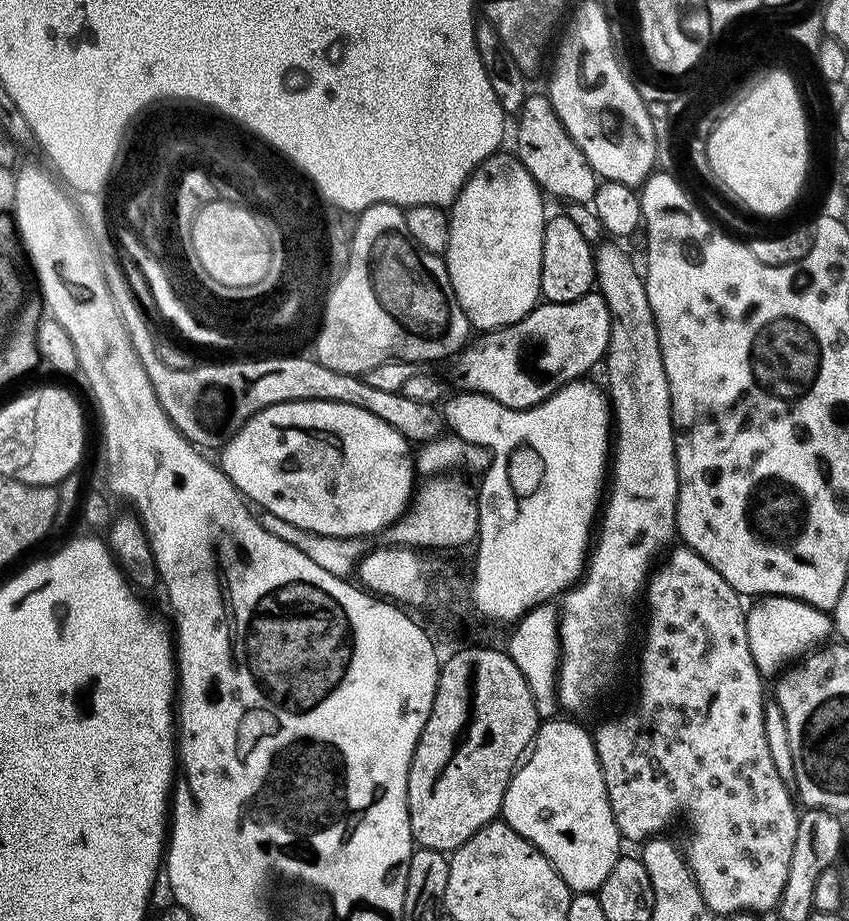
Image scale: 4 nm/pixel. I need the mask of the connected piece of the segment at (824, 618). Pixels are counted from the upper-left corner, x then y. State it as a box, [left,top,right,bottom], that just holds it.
[746,596,833,677]

